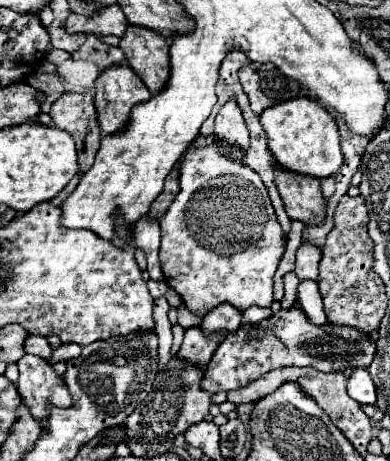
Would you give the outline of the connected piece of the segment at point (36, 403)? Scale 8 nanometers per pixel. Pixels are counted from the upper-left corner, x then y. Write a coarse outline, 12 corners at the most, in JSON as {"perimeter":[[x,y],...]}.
{"perimeter":[[23,355],[17,389],[35,421],[49,407],[71,407],[61,375],[41,357]]}

